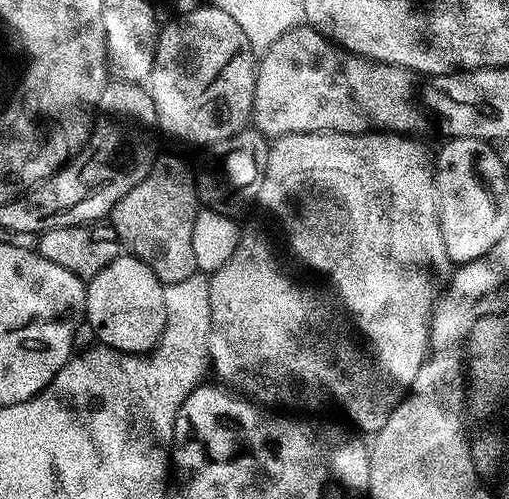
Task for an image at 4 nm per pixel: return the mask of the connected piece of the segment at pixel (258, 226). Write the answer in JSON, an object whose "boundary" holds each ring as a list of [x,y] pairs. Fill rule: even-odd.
{"boundary":[[[308,132],[276,137],[269,145],[263,186],[259,186],[255,201],[256,207],[261,207],[265,213],[258,220],[244,225],[239,246],[235,254],[231,254],[231,262],[209,276],[209,362],[215,376],[217,372],[216,379],[234,393],[261,406],[282,404],[285,410],[310,408],[313,412],[337,407],[341,408],[354,429],[362,428],[357,430],[368,434],[383,430],[387,418],[391,418],[391,410],[395,410],[397,403],[405,397],[411,382],[415,382],[415,374],[419,374],[419,366],[423,366],[427,358],[433,306],[443,282],[448,281],[451,275],[443,234],[439,231],[434,167],[430,153],[429,156],[425,153],[417,138],[400,132]]]}

